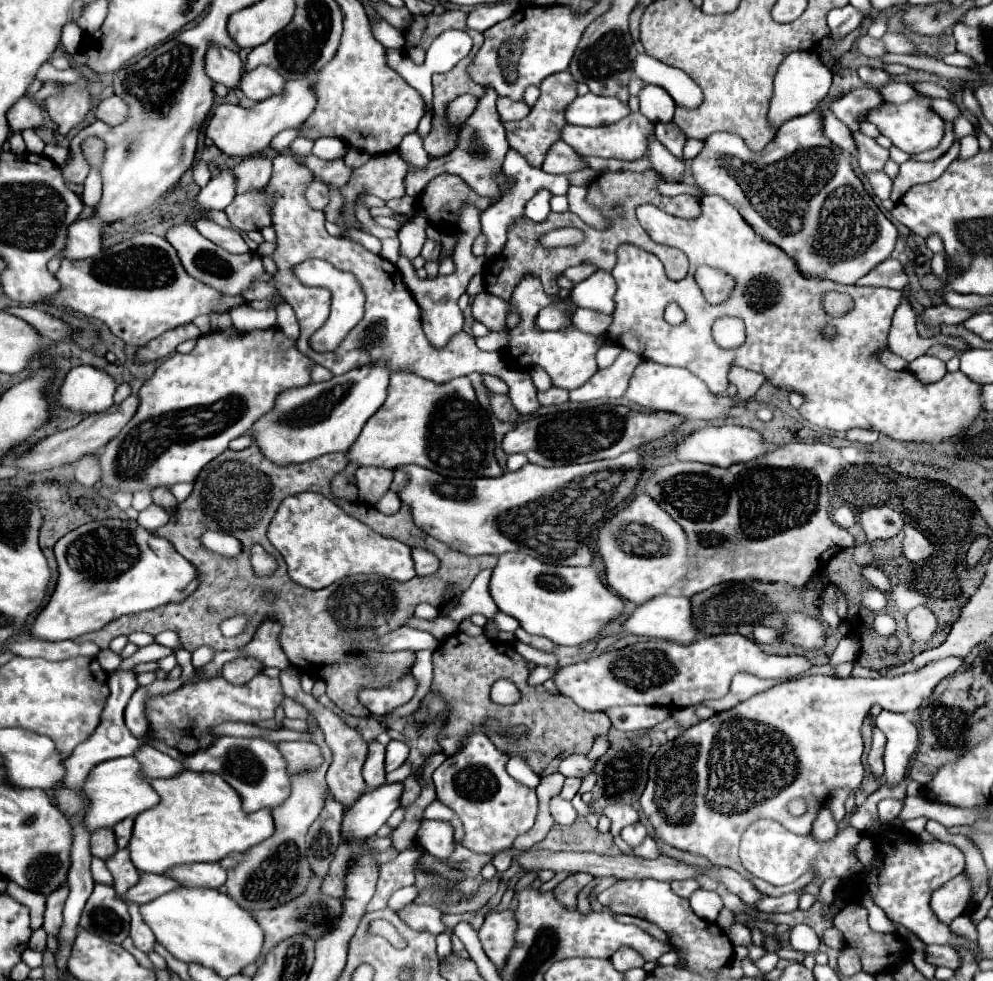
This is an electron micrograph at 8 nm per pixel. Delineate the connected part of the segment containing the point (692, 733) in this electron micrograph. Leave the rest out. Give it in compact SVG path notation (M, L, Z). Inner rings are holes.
M946 657L936 663L926 665L920 671L912 671L894 679L878 677L878 679L838 679L838 677L798 677L786 683L780 683L768 691L762 691L742 703L738 703L730 711L716 713L710 719L704 719L690 729L686 729L674 741L664 743L652 763L650 763L650 779L642 793L642 811L650 819L654 827L654 835L658 841L664 841L680 851L688 851L694 855L706 857L712 865L722 865L738 871L744 879L754 883L758 891L770 897L780 897L792 891L800 891L812 881L812 875L802 875L798 881L776 887L762 879L752 877L740 863L738 857L738 841L742 831L754 823L756 819L774 819L786 825L794 833L810 833L816 811L828 799L828 793L836 787L858 787L862 781L862 737L860 727L864 717L870 713L872 705L880 705L882 709L892 709L896 713L914 713L924 699L928 699L934 687L948 675L956 673L962 667L962 659ZM794 797L802 797L808 805L808 813L794 817L788 811L788 803Z

